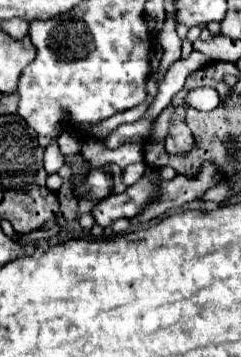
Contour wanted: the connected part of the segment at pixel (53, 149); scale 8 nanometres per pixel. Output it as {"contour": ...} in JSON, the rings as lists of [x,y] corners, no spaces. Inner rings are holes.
{"contour":[[[53,141],[47,149],[45,149],[45,171],[51,175],[51,173],[57,173],[65,163],[65,157],[59,155],[59,147],[57,147],[57,141]]]}

